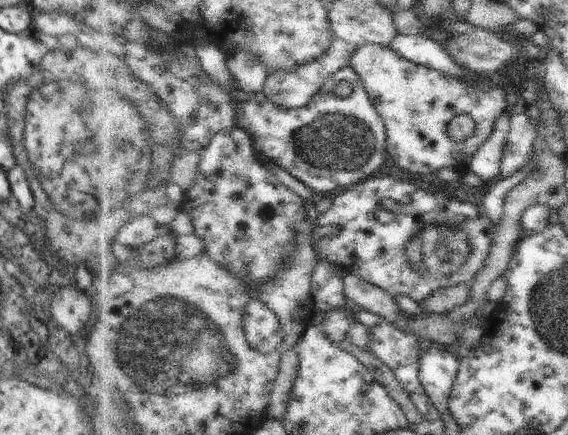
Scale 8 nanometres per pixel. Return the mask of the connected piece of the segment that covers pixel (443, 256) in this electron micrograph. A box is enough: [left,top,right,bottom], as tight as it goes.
[315,177,498,303]

